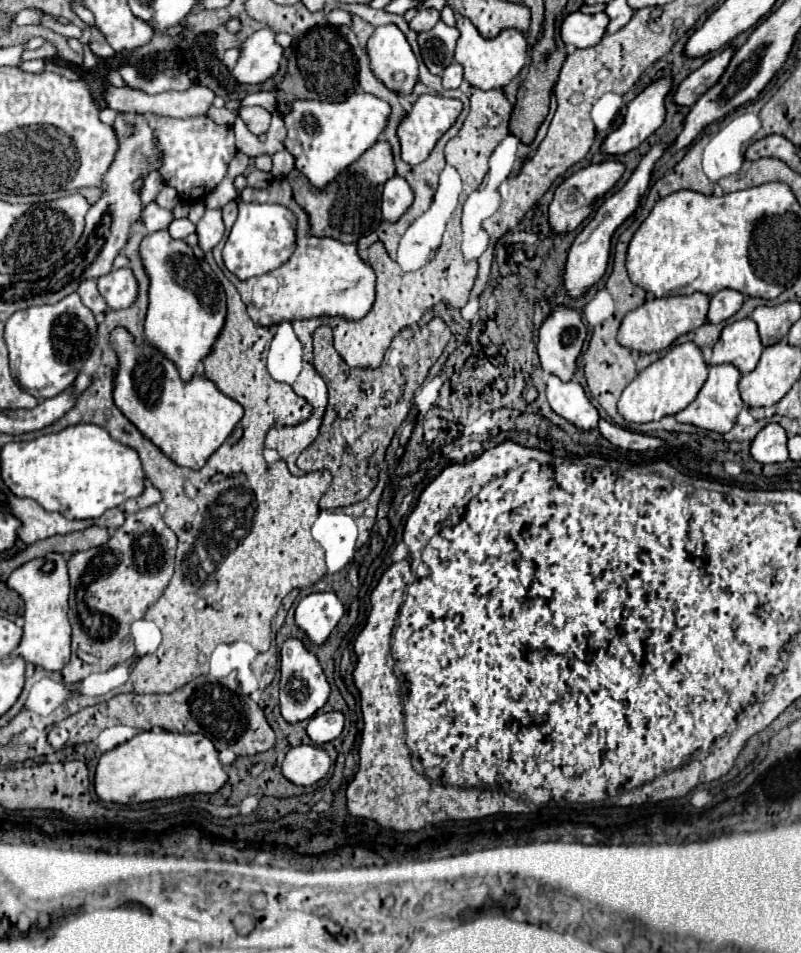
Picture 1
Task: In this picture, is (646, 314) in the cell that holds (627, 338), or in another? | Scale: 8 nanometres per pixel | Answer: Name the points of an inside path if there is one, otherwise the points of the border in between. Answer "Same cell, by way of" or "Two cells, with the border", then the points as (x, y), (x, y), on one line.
Same cell, by way of (632, 323)

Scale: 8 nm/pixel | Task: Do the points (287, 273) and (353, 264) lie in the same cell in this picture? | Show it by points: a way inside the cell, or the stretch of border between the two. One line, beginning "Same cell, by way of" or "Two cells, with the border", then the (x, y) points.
Same cell, by way of (289, 275)

